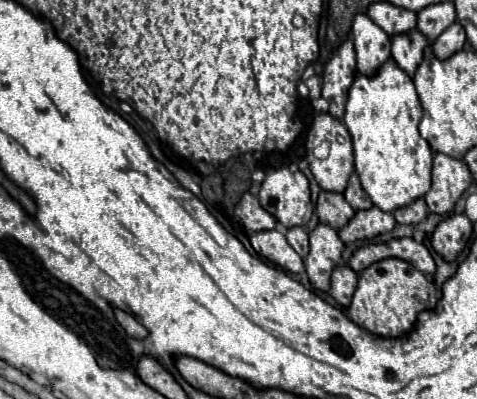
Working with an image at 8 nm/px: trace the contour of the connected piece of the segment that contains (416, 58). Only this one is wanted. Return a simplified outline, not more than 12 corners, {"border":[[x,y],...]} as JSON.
{"border":[[413,29],[391,41],[391,57],[409,77],[423,61],[427,37]]}

